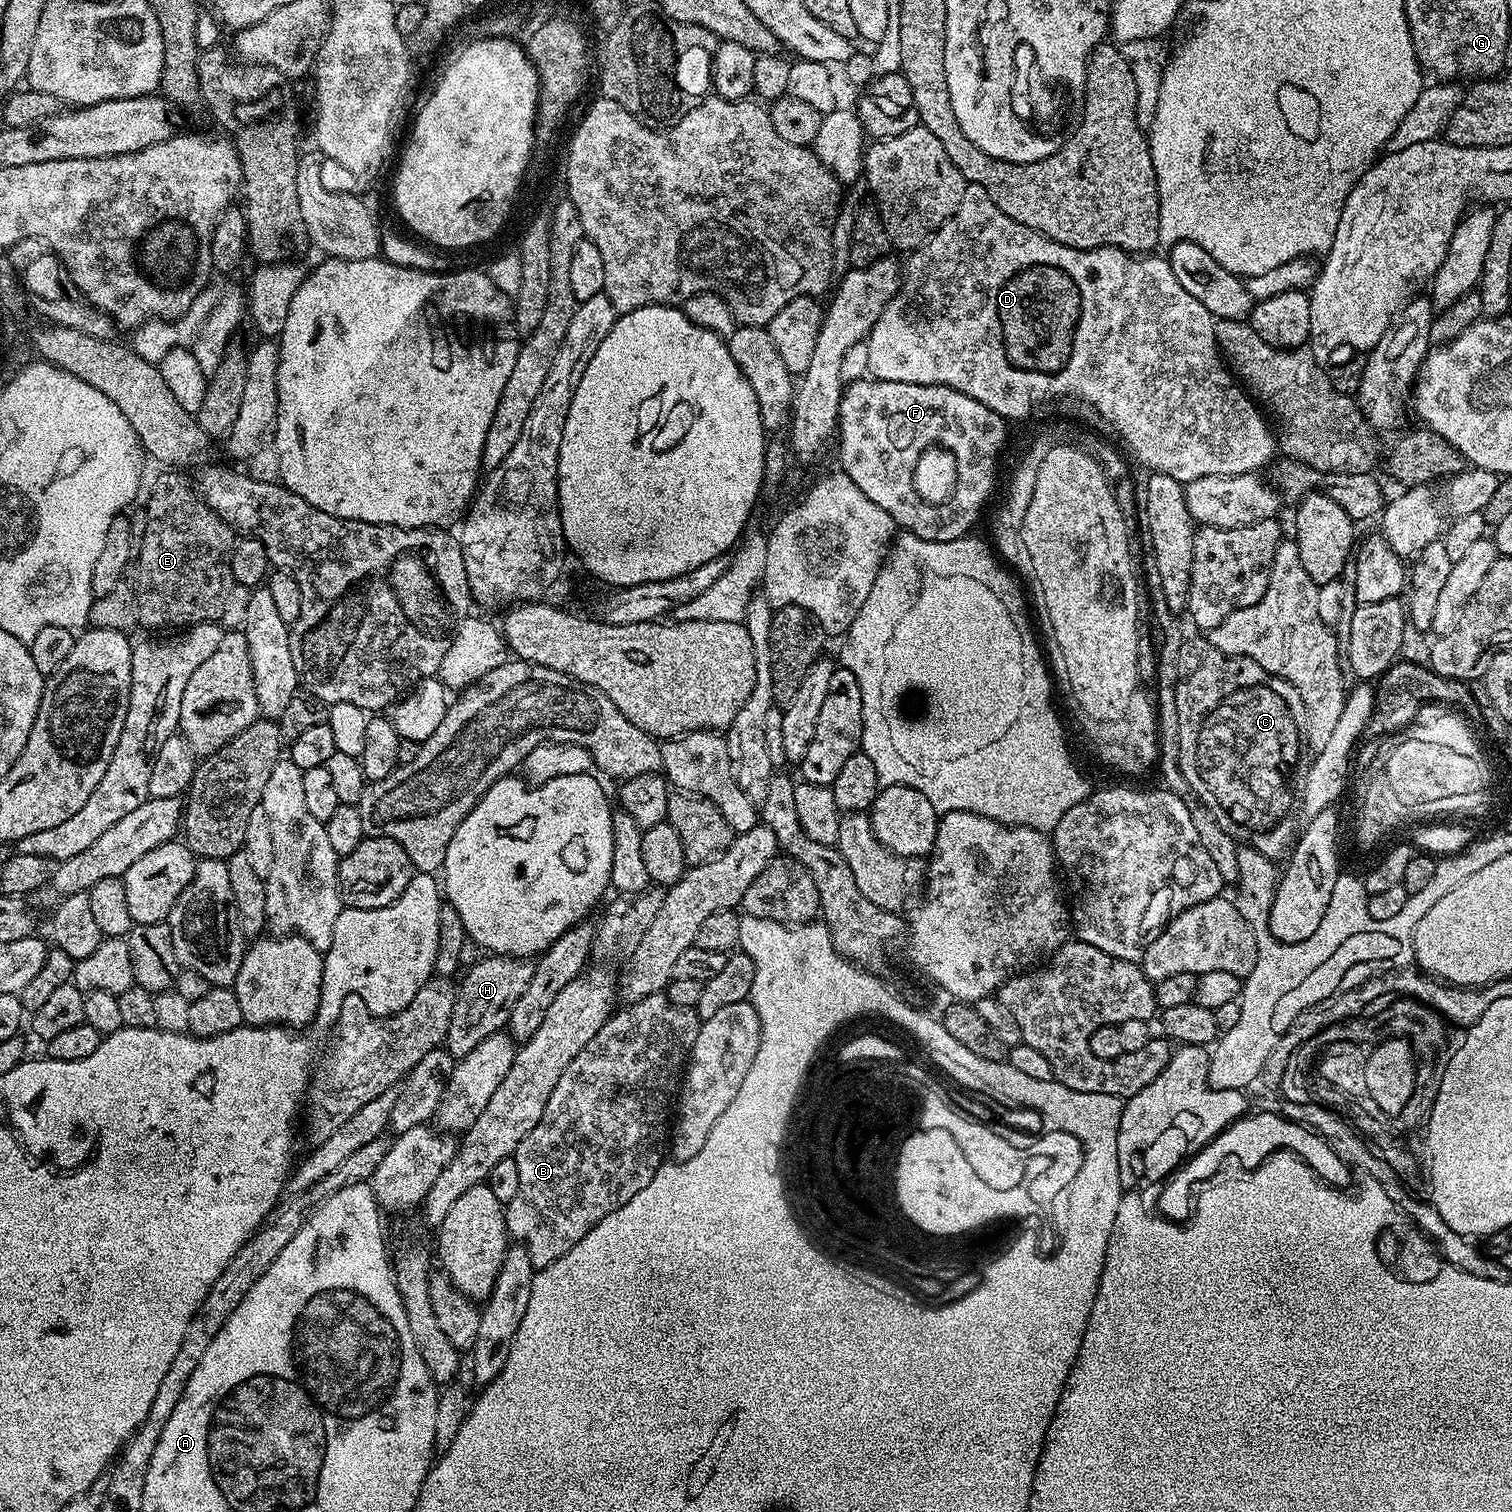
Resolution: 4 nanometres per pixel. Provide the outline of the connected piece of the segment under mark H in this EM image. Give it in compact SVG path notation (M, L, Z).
M488 954L483 958L485 960L478 961L464 977L462 977L463 975L459 977L461 980L456 988L454 1010L450 1014L450 1026L444 1039L446 1049L453 1058L470 1054L470 1050L474 1050L474 1046L478 1046L478 1042L490 1038L490 1034L501 1031L507 1025L508 1015L514 1002L518 1002L518 998L522 998L522 990L526 990L526 986L530 986L530 978L534 978L536 966L531 959L497 956L495 954Z

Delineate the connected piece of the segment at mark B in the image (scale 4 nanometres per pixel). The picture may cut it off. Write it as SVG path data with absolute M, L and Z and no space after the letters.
M664 994L643 996L641 1000L636 1000L633 1004L621 1007L621 1009L621 1012L616 1010L609 1015L608 1019L604 1021L602 1030L598 1030L598 1034L594 1038L590 1038L588 1046L575 1056L570 1062L570 1066L566 1066L562 1078L558 1078L558 1086L554 1086L554 1090L550 1094L550 1102L546 1102L546 1110L538 1122L538 1126L534 1126L534 1130L530 1130L530 1134L526 1134L526 1138L522 1138L516 1151L515 1158L518 1162L519 1175L518 1191L504 1208L504 1221L508 1227L509 1237L524 1245L526 1254L530 1254L532 1267L537 1270L550 1266L550 1262L558 1262L558 1258L562 1258L562 1254L569 1252L582 1238L586 1238L586 1234L590 1234L590 1230L594 1230L594 1226L598 1226L598 1222L602 1222L602 1218L606 1218L606 1214L614 1214L614 1210L626 1206L626 1202L630 1202L630 1198L634 1198L634 1194L638 1194L638 1190L646 1190L650 1178L654 1178L654 1174L666 1160L664 1148L666 1152L666 1145L670 1140L670 1117L674 1112L674 1093L677 1091L678 1081L685 1071L686 1061L693 1051L691 1048L695 1046L696 1039L700 1036L702 1021L693 1009L674 1006Z

